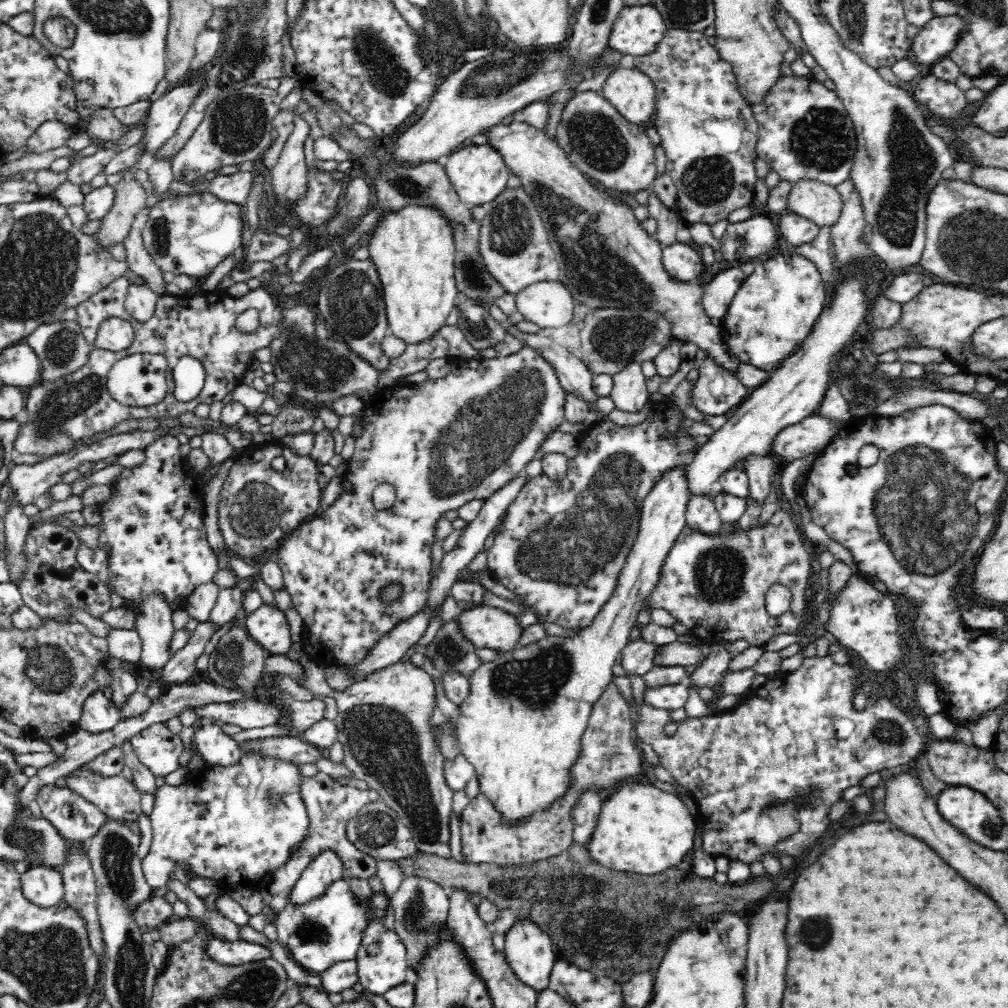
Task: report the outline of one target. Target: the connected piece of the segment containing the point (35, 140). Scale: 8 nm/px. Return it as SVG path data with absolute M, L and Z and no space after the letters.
M48 120L40 124L32 137L28 140L27 145L34 153L42 153L49 149L62 147L69 139L72 138L71 126L60 120Z

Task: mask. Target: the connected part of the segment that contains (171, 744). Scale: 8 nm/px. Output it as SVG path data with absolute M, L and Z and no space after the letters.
M152 722L129 738L128 742L138 761L148 768L155 778L165 777L178 770L178 757L184 749L184 742L178 734L168 730L164 722Z

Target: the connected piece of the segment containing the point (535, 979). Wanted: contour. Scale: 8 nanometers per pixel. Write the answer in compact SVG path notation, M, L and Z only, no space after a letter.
M515 923L505 936L505 950L507 961L518 975L518 978L538 992L549 988L552 969L558 960L548 935L534 923Z

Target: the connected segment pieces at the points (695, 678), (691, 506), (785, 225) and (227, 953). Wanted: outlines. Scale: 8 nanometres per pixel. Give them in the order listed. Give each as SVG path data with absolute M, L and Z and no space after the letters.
M715 643L711 647L711 652L704 656L698 668L692 673L690 682L694 683L697 689L703 685L712 688L720 680L720 672L729 668L732 659L724 644Z
M692 497L687 502L685 520L686 527L704 536L715 537L724 530L724 522L720 518L714 503L709 498Z
M788 206L778 218L778 231L790 244L798 246L814 240L820 229L814 222L798 215Z
M210 938L207 954L224 964L244 964L272 959L272 950L243 939L224 941Z

